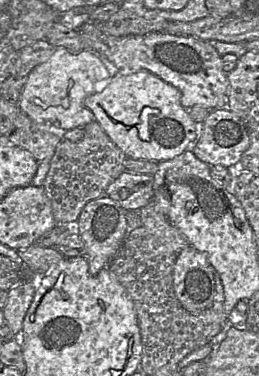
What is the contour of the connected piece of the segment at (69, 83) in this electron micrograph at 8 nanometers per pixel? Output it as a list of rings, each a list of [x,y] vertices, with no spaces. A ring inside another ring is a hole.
[[[57,48],[26,77],[19,108],[41,130],[62,138],[66,131],[85,127],[95,120],[94,114],[85,107],[84,100],[95,93],[98,82],[108,79],[111,80],[110,73],[97,53],[71,52],[65,48]]]

